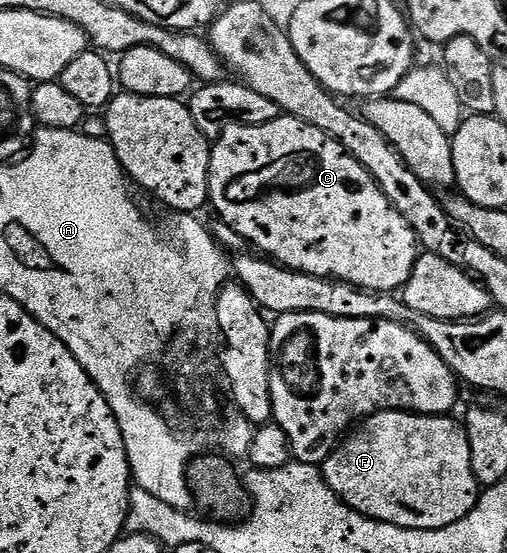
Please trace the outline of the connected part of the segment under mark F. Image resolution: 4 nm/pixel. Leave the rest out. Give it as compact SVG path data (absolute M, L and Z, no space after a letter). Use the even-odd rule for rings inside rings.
M391 411L389 413L376 413L373 417L366 418L361 422L339 444L338 448L321 465L322 478L328 483L328 487L340 498L348 507L352 507L360 515L372 518L373 521L383 521L392 523L396 527L405 529L443 529L460 519L464 519L478 505L480 496L480 486L476 475L472 471L472 455L470 454L470 444L466 438L465 428L461 424L454 422L453 416L445 417L426 417L423 413L403 413L401 411Z

